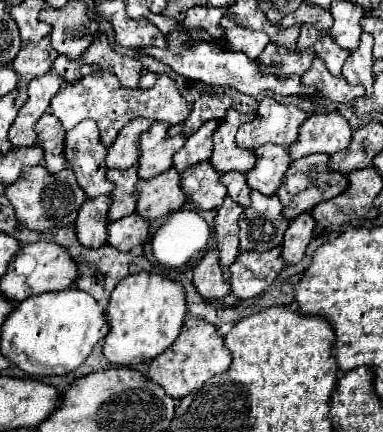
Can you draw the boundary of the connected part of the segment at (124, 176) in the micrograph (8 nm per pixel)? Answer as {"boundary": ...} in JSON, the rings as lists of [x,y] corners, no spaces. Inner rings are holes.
{"boundary":[[[130,167],[124,171],[118,169],[108,169],[106,177],[116,185],[112,191],[112,205],[108,209],[108,219],[116,221],[126,215],[132,215],[136,211],[136,181],[138,181],[138,167]]]}

